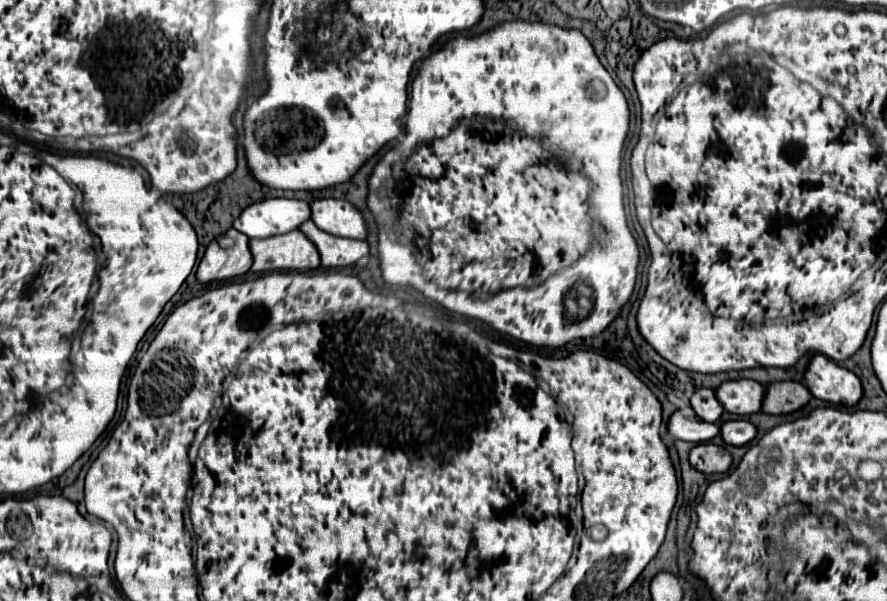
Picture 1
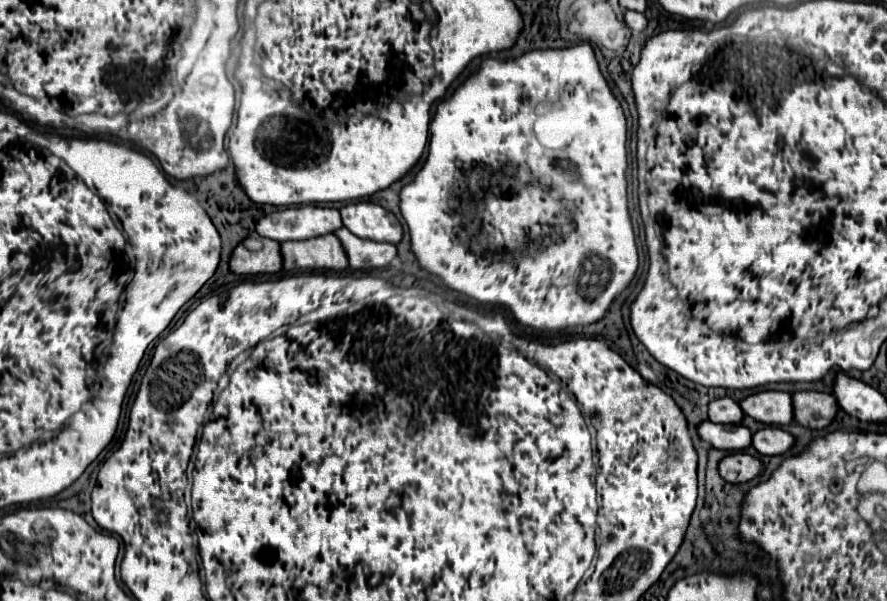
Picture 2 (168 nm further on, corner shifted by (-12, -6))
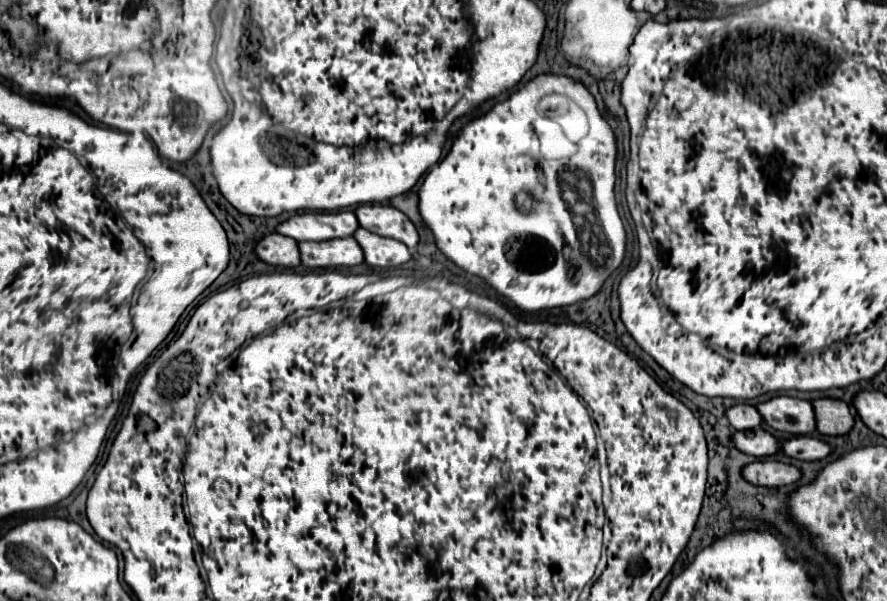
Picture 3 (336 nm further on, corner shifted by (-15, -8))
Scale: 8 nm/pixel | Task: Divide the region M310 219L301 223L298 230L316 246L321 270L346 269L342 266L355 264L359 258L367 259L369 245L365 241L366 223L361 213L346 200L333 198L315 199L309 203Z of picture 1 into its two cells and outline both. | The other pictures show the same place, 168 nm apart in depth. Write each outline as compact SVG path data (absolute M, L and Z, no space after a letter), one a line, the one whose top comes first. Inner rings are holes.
M315 199L309 203L310 219L323 232L341 238L365 240L366 223L361 213L346 200Z
M311 219L301 223L298 230L316 246L321 270L346 269L342 266L355 264L363 256L367 259L370 253L365 240L333 236L318 229Z

